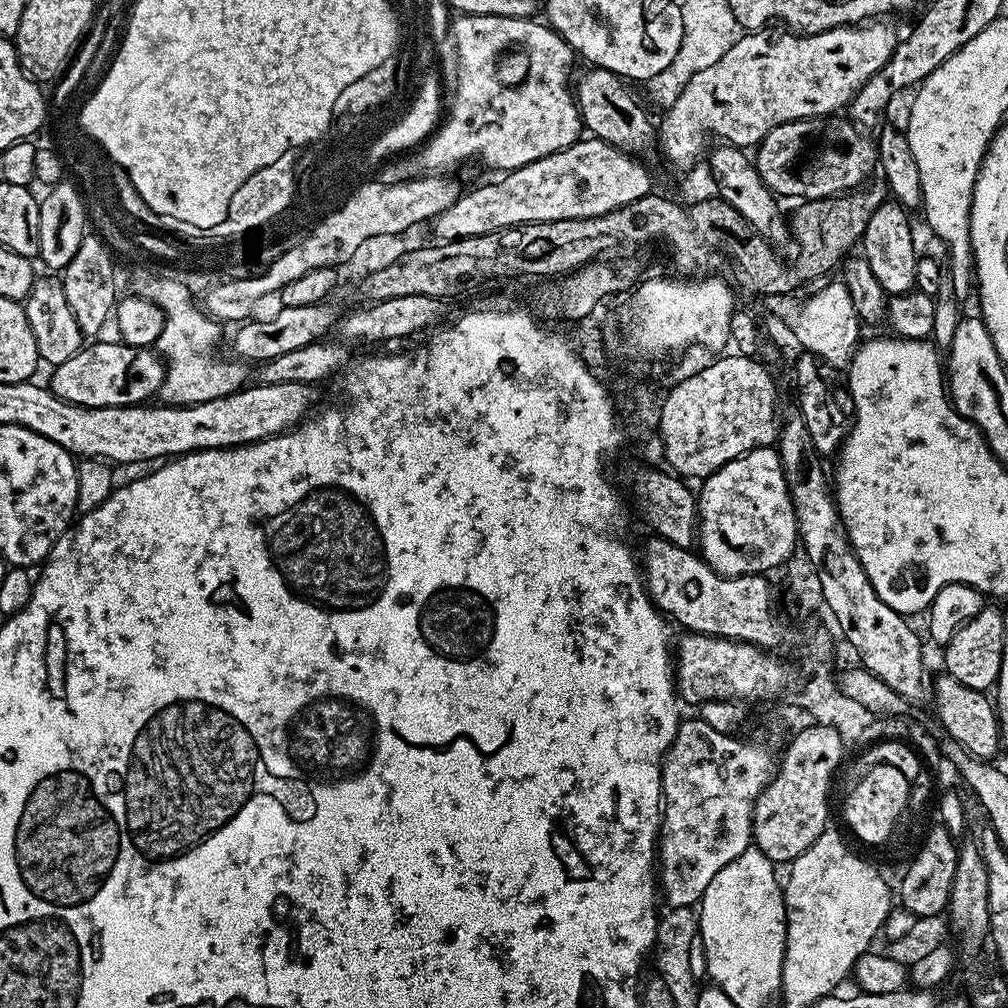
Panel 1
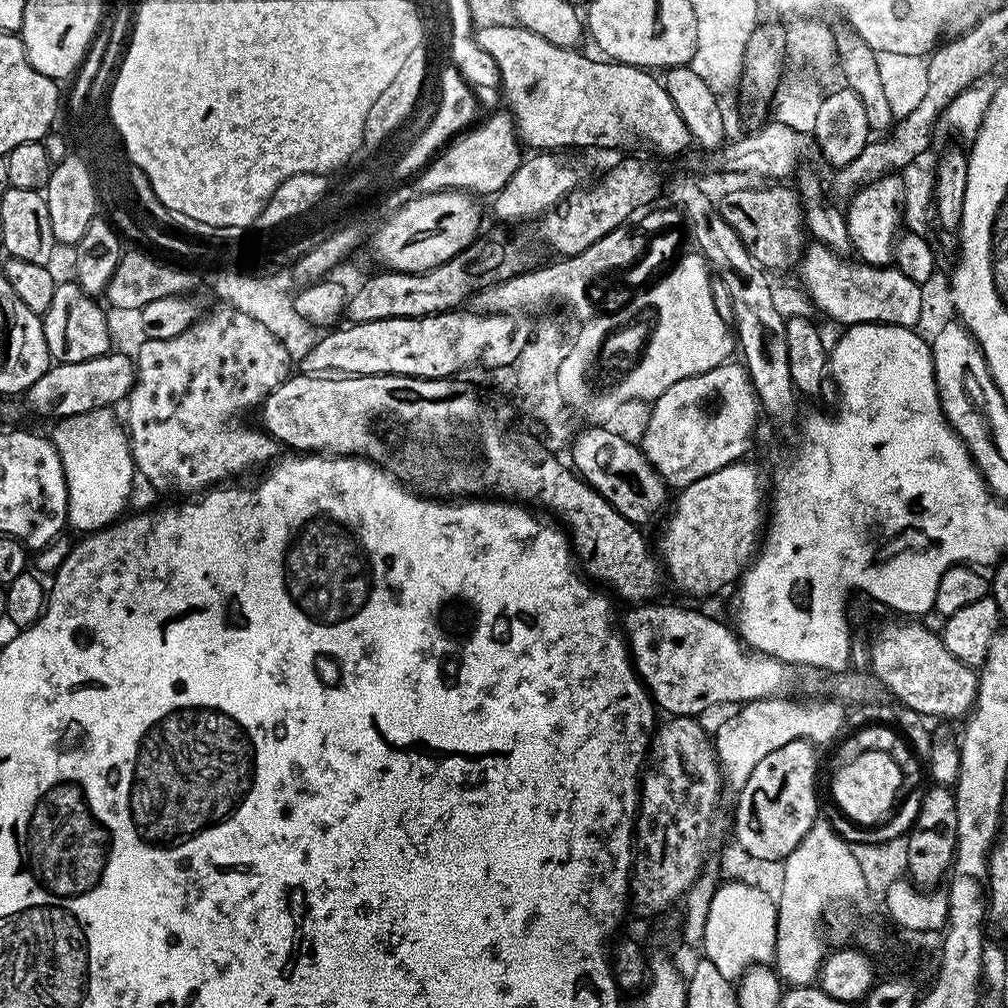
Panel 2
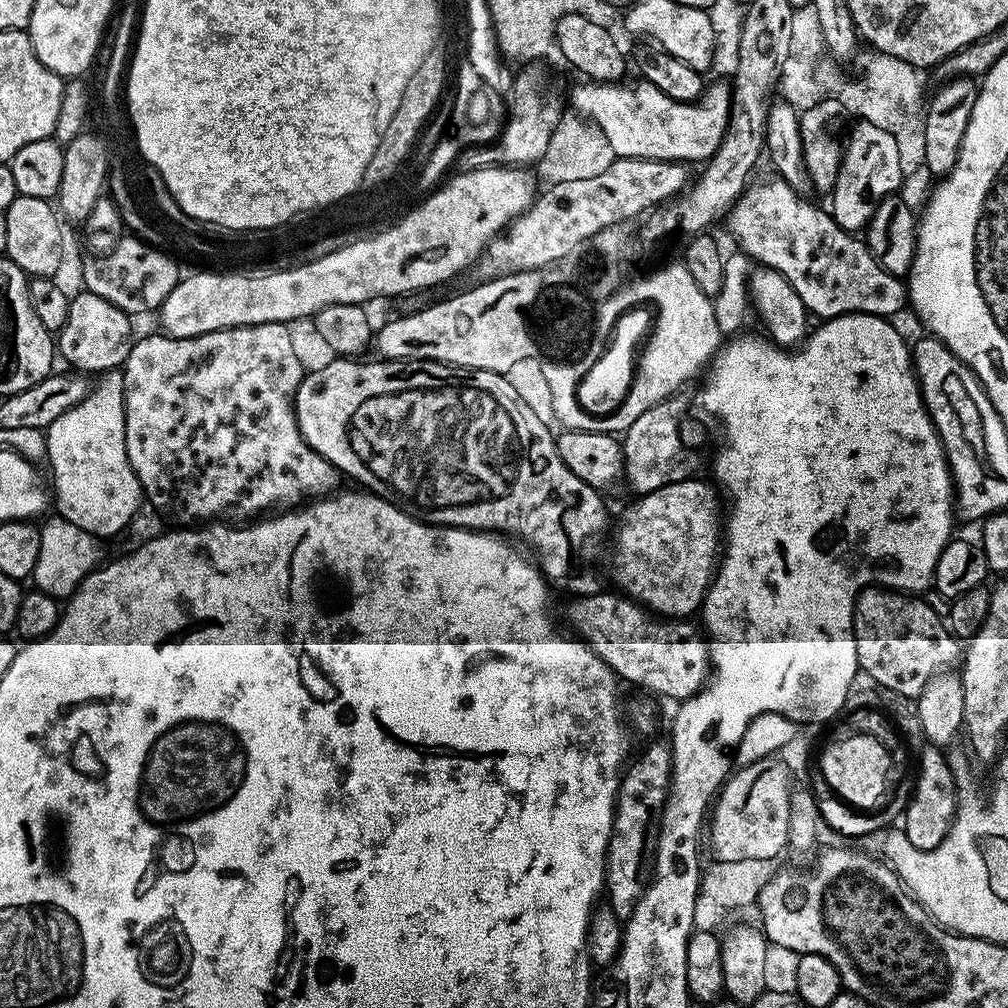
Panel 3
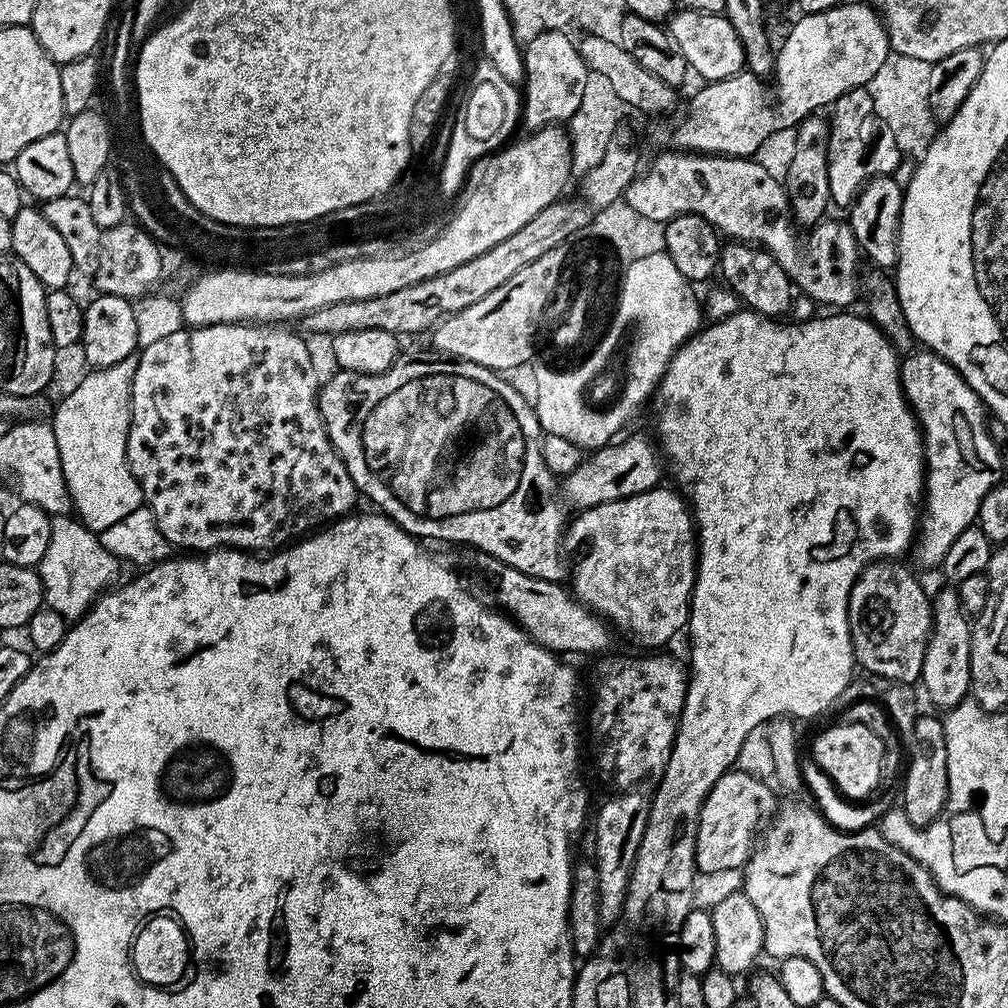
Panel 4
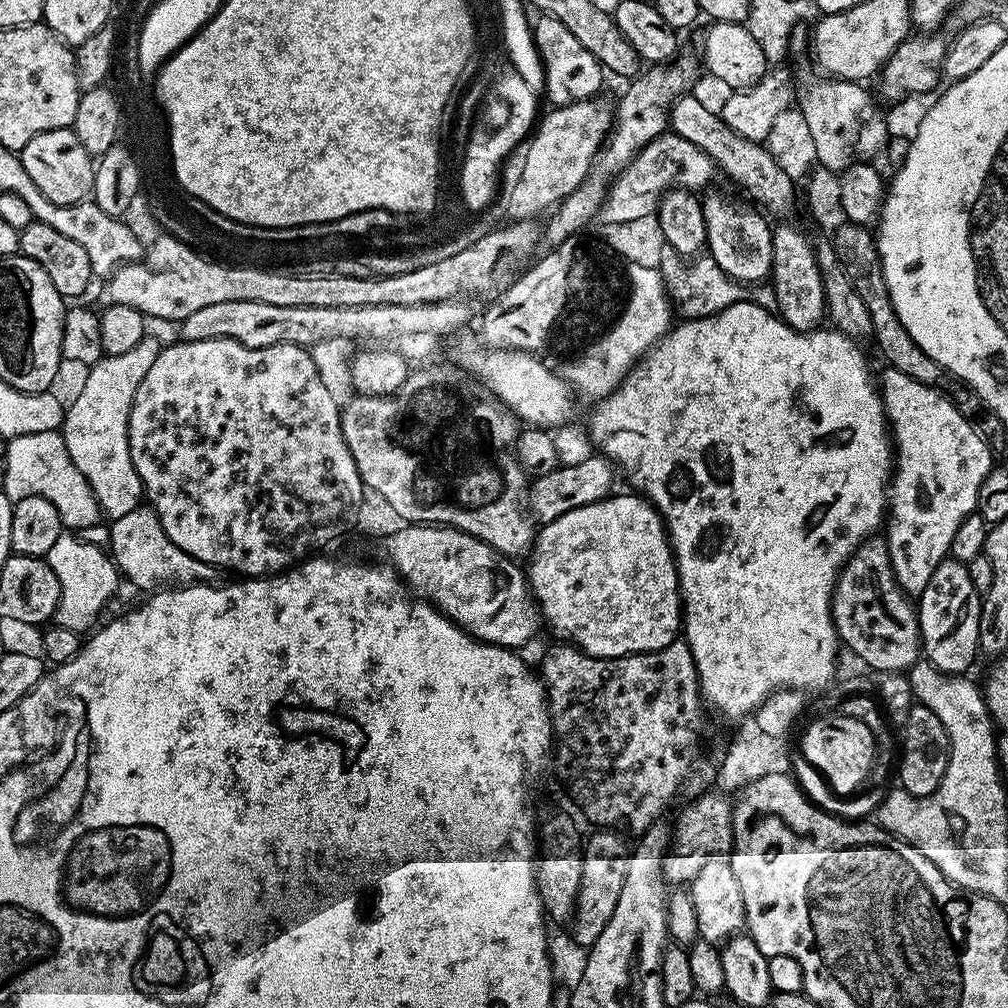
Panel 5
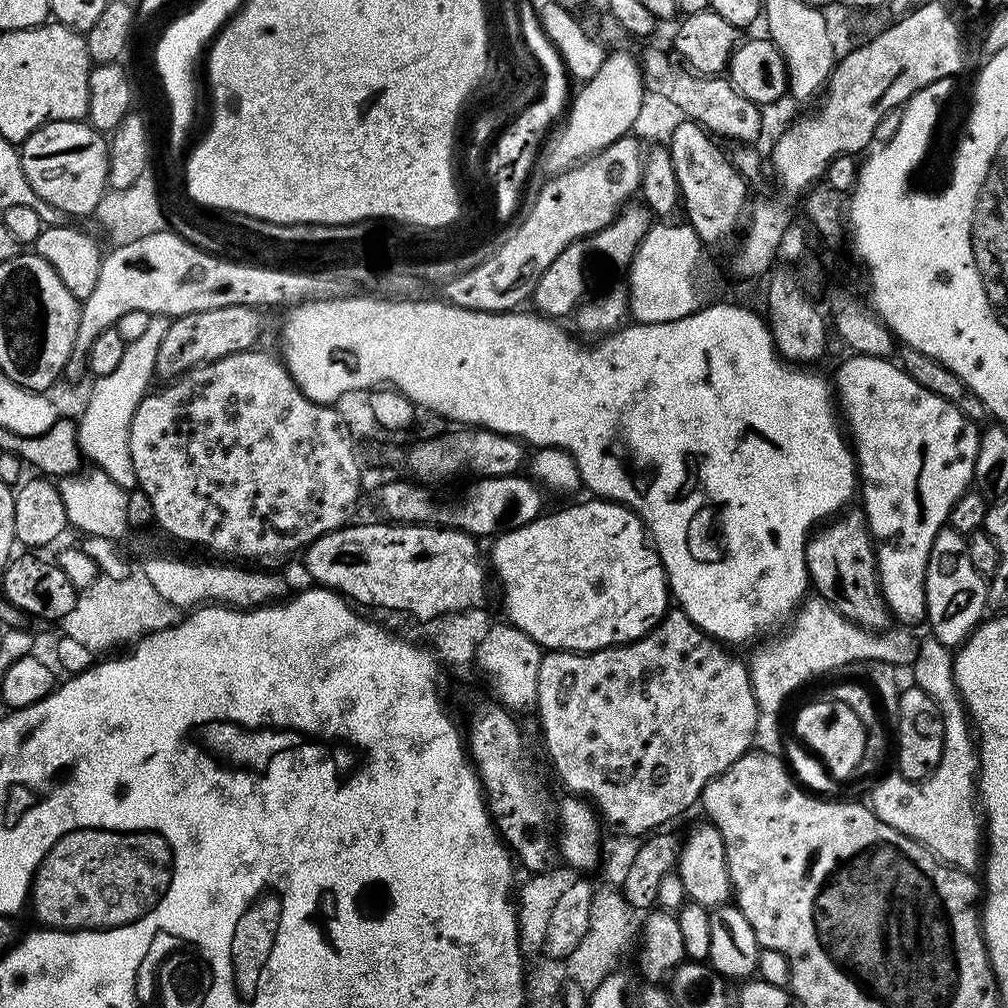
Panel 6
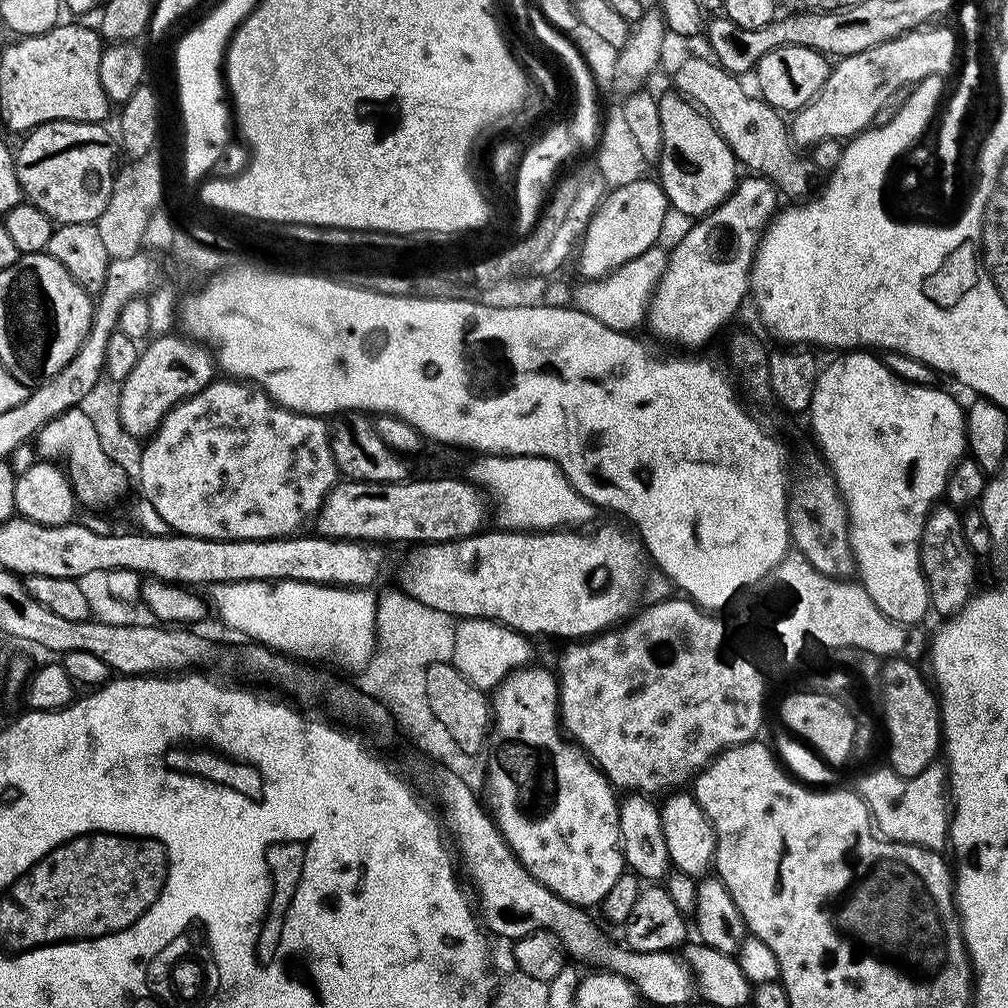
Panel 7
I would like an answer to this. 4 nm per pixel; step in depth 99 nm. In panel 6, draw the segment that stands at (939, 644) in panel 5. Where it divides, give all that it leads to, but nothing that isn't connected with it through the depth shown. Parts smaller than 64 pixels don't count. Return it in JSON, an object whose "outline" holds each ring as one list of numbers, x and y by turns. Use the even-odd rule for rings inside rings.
{"outline":[[950,526,941,528,934,538,934,546,930,546,924,589,927,631,950,650,963,644,977,624,985,619,984,607,988,604,988,596,990,597,989,581,982,574,978,574,978,570,974,570,974,562,970,562,967,539]]}

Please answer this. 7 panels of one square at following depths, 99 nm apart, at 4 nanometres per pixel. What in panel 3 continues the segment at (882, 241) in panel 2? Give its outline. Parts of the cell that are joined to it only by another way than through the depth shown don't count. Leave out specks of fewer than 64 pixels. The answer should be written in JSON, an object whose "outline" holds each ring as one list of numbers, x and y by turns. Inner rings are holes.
{"outline":[[867,122,853,123,846,136,844,160,830,193,832,217,838,226,842,226,842,230,853,234,863,233,872,223,876,203,899,193,900,183,905,183,905,180,901,163,898,162,898,145,892,135]]}

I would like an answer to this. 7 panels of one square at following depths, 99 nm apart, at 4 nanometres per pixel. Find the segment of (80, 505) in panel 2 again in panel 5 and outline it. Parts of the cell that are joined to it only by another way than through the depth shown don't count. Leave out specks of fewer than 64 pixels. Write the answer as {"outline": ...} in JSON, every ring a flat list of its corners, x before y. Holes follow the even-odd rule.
{"outline":[[144,336,137,346,120,355,105,355,90,366,81,395,68,406,60,431,76,468,92,488,101,513,110,520,138,508,144,498,144,487,134,470,129,454,128,422,134,394,160,353,161,343]]}

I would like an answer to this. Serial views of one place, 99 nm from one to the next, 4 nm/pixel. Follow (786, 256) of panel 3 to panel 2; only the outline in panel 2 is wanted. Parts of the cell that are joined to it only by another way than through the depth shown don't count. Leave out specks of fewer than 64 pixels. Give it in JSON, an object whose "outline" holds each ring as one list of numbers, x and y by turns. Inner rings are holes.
{"outline":[[812,242,805,247,799,259,799,283,809,301,816,304,840,326,849,324,897,324,916,328,924,312,924,291,895,266,877,266,845,258,827,245],[856,263,856,264,855,264],[804,283,804,284,803,284]]}

